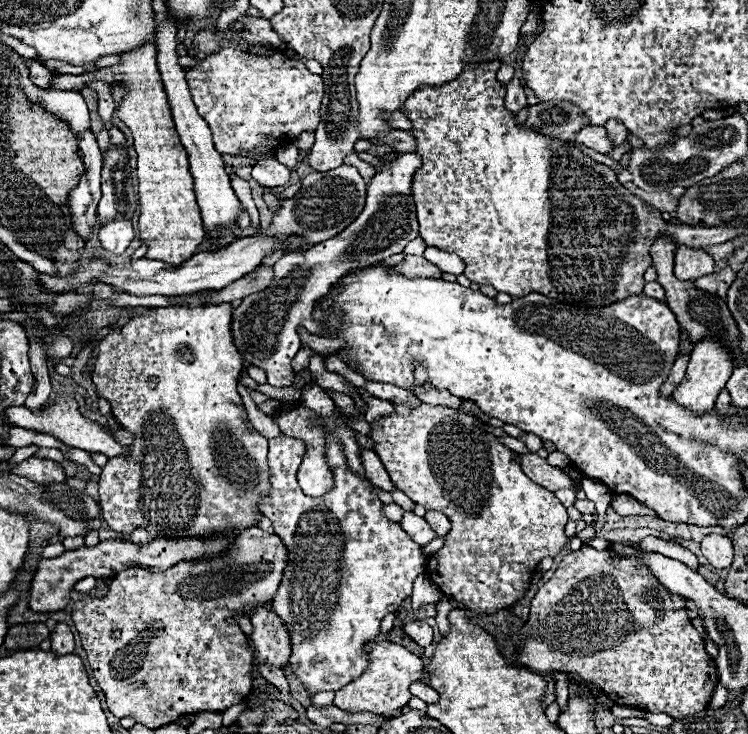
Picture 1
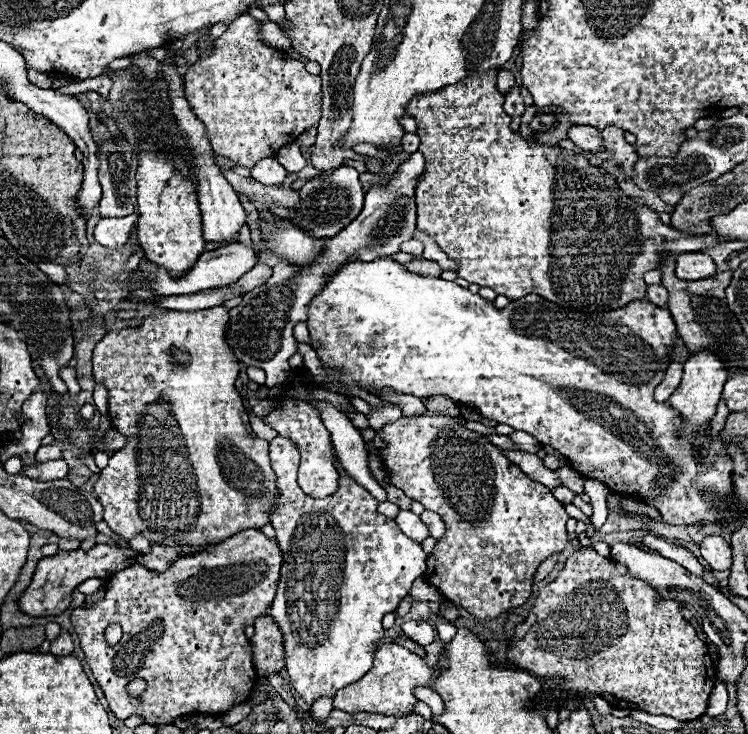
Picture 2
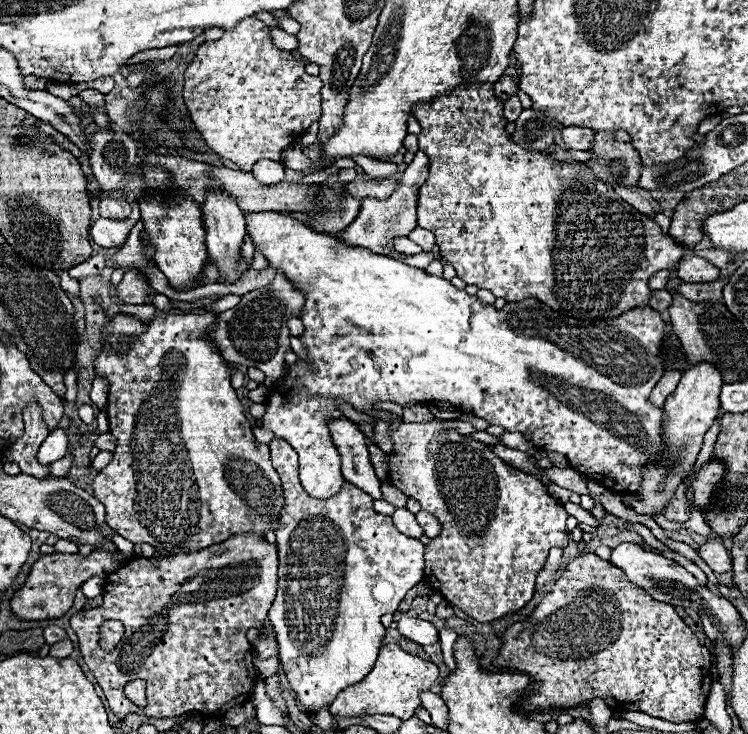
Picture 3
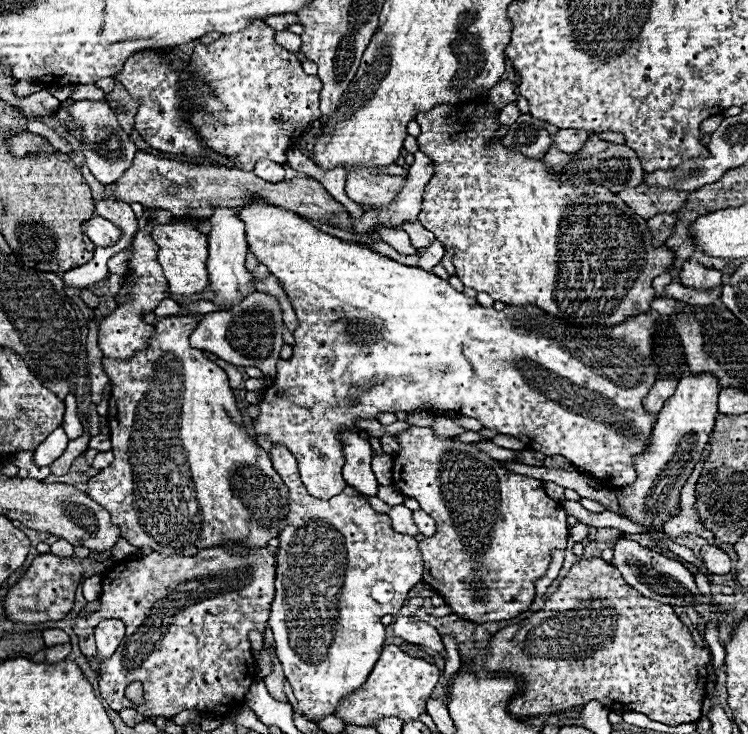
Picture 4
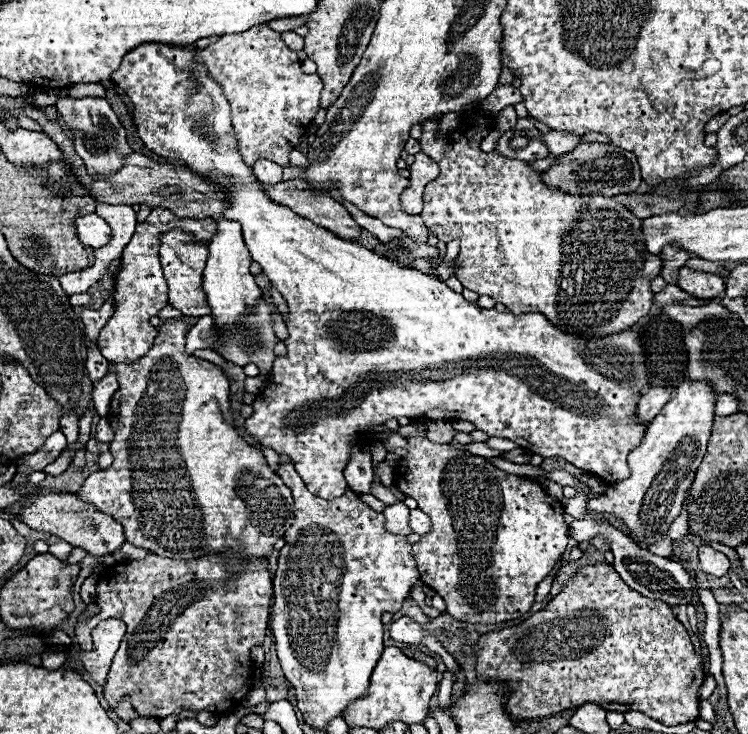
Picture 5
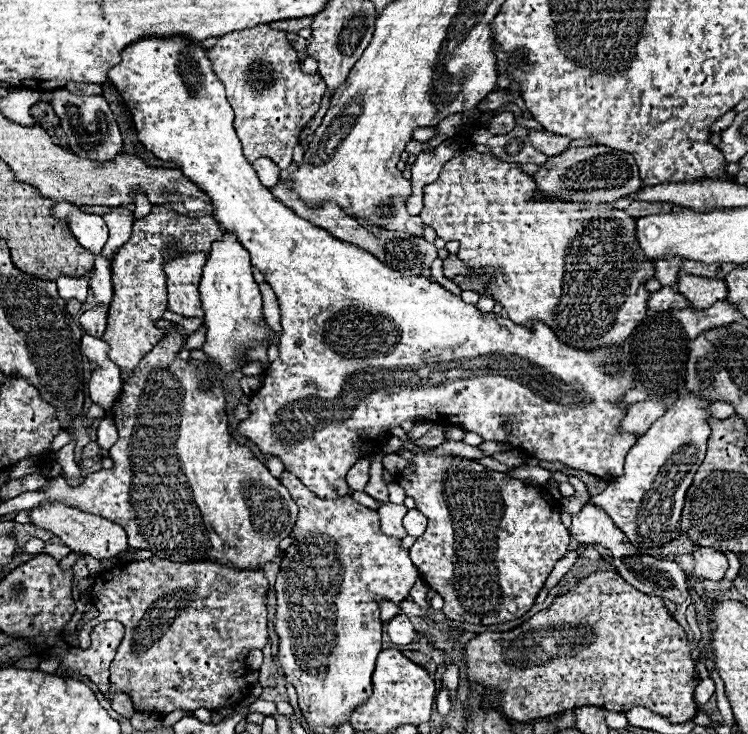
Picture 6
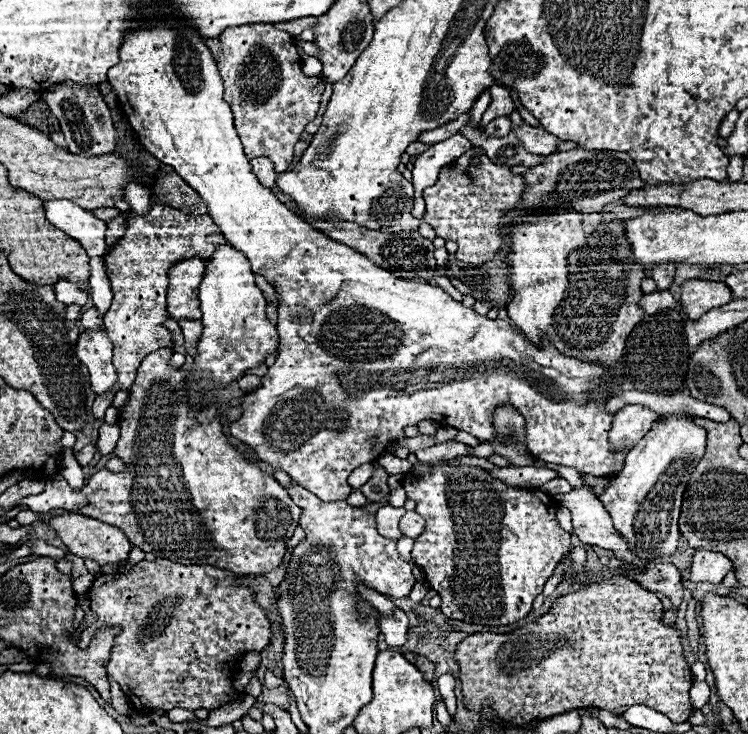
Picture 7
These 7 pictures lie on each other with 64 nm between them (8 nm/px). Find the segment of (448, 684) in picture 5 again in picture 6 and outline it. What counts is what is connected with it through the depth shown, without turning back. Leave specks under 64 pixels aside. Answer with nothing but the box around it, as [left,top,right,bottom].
[436,688,452,716]

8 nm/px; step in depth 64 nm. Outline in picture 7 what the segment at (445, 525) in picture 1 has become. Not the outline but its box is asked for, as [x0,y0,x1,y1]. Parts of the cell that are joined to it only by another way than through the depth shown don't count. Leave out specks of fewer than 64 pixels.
[400,511,426,538]

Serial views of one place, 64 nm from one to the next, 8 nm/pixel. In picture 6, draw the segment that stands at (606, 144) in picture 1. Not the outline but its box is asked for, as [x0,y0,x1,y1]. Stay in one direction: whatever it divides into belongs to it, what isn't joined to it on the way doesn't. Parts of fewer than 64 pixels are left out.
[528,130,572,156]

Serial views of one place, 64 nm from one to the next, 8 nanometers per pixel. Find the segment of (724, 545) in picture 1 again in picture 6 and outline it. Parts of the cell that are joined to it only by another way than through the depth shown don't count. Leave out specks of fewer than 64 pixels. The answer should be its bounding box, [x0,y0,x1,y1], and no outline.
[694,548,728,580]

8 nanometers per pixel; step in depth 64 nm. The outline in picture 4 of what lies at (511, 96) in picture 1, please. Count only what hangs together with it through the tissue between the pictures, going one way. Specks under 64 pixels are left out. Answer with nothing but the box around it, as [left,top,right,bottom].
[500,102,520,126]

